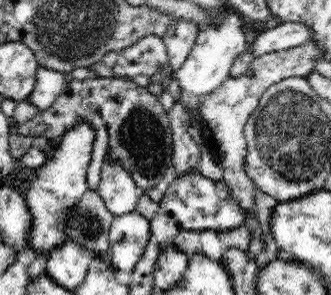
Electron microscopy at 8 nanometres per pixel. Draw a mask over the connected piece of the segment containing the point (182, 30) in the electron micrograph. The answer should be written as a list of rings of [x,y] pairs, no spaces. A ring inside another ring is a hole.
[[[176,18],[172,21],[168,34],[163,38],[168,56],[169,69],[175,74],[182,62],[188,57],[196,37],[198,37],[198,27],[189,21]]]

